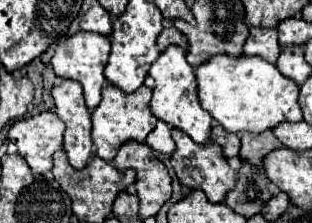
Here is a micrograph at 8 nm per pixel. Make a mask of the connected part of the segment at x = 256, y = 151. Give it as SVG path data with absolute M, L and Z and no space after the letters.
M249 132L245 134L239 134L241 138L241 152L239 152L239 158L243 162L249 162L251 166L259 168L263 164L263 158L271 152L271 150L277 150L281 148L283 144L279 144L279 140L275 140L273 132L265 132L265 134L259 134L259 136L251 136Z

